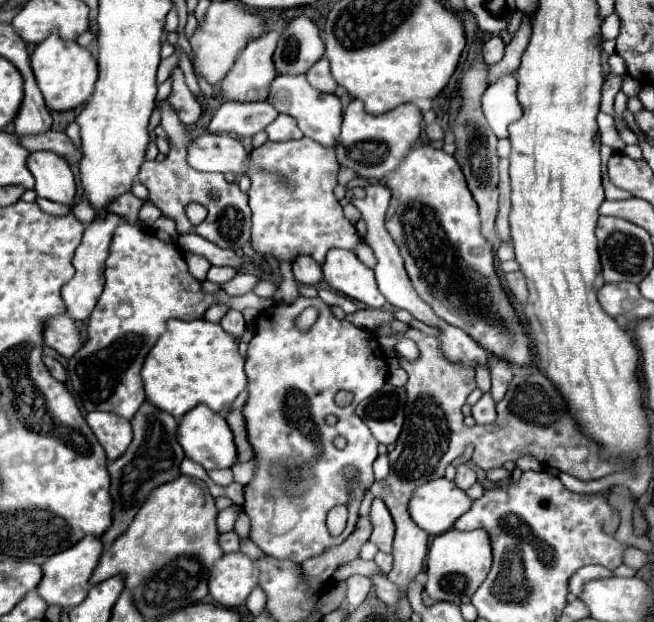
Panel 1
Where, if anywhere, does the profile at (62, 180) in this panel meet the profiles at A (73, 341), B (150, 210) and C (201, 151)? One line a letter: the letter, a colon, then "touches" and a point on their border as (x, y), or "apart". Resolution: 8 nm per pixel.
A: apart
B: apart
C: apart

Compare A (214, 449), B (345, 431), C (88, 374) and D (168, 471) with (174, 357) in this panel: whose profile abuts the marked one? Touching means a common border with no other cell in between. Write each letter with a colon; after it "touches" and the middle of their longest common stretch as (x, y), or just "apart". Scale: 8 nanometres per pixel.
A: touches (197, 405)
B: touches (245, 374)
C: touches (145, 358)
D: touches (161, 410)

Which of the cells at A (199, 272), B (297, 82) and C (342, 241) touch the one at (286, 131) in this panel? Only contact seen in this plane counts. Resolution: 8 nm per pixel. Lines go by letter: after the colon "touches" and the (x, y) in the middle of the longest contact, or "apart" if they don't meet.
A: apart
B: touches (294, 120)
C: touches (285, 140)

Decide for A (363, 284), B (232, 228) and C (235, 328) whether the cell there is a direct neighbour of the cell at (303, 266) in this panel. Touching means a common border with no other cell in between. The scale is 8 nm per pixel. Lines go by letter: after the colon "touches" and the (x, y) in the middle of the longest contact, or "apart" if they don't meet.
A: touches (322, 271)
B: apart
C: apart

